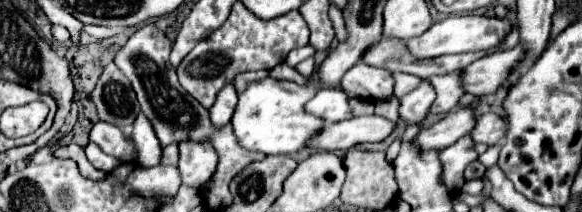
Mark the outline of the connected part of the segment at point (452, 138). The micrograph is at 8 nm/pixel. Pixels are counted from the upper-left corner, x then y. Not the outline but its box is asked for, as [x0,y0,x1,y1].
[412,108,476,150]

